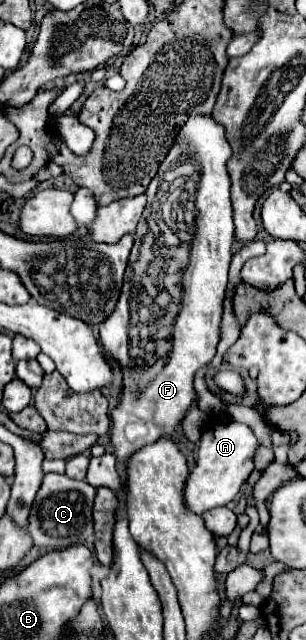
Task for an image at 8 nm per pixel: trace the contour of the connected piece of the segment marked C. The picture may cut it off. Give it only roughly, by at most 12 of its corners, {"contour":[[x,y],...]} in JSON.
{"contour":[[46,474],[28,516],[36,546],[88,544],[96,488]]}

